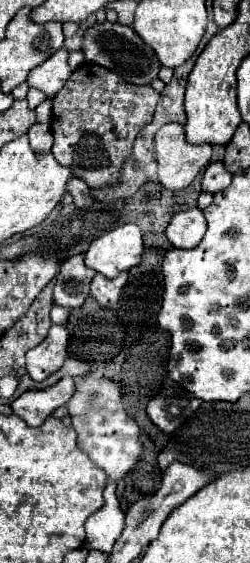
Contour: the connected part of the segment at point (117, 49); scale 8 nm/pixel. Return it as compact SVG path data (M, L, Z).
M103 21L103 23L93 23L91 27L87 27L83 33L81 51L87 61L97 63L109 71L117 71L117 75L121 75L125 81L133 85L149 85L157 77L161 67L153 49L147 47L143 39L131 27L125 27L121 23Z

